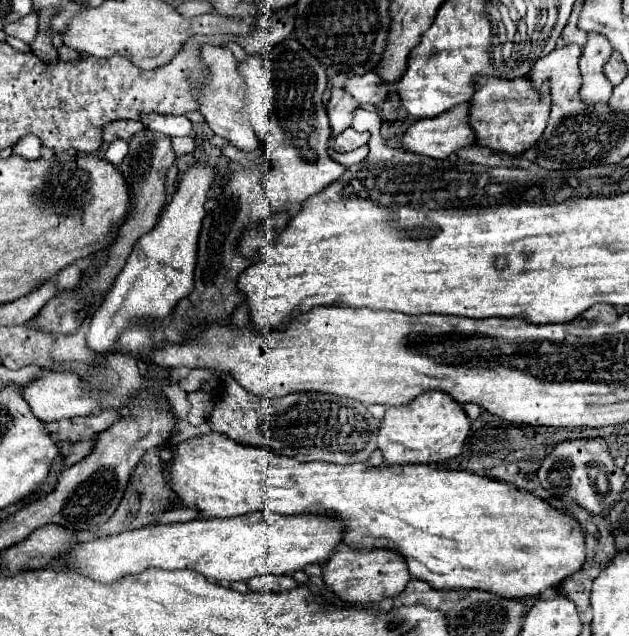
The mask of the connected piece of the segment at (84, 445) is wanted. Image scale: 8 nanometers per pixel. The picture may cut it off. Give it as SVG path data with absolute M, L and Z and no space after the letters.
M96 437L90 439L90 441L78 441L78 443L58 443L60 455L64 459L64 465L78 463L82 457L88 455L88 451L92 451L94 443L96 443Z

